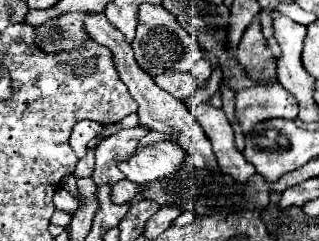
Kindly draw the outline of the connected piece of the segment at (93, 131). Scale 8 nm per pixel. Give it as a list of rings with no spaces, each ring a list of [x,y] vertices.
[[[80,120],[74,124],[72,128],[72,136],[70,136],[70,146],[72,150],[76,152],[78,158],[84,158],[86,156],[86,146],[88,142],[98,136],[102,130],[102,126],[98,122],[92,122],[92,120]]]

